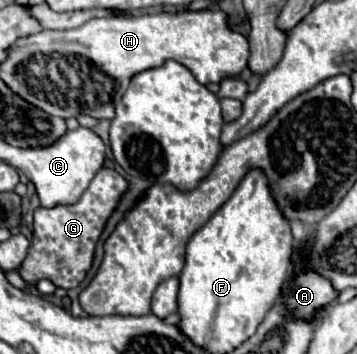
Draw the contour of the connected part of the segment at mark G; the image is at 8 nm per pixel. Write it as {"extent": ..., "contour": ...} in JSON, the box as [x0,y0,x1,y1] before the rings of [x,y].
{"extent":[16,167,128,289],"contour":[[[102,167],[90,181],[88,189],[82,193],[78,203],[38,207],[34,211],[34,231],[26,259],[16,269],[24,279],[26,287],[32,289],[40,279],[50,279],[56,287],[74,289],[84,279],[92,267],[98,237],[102,235],[106,221],[118,207],[120,197],[126,193],[128,181],[114,169]]]}

